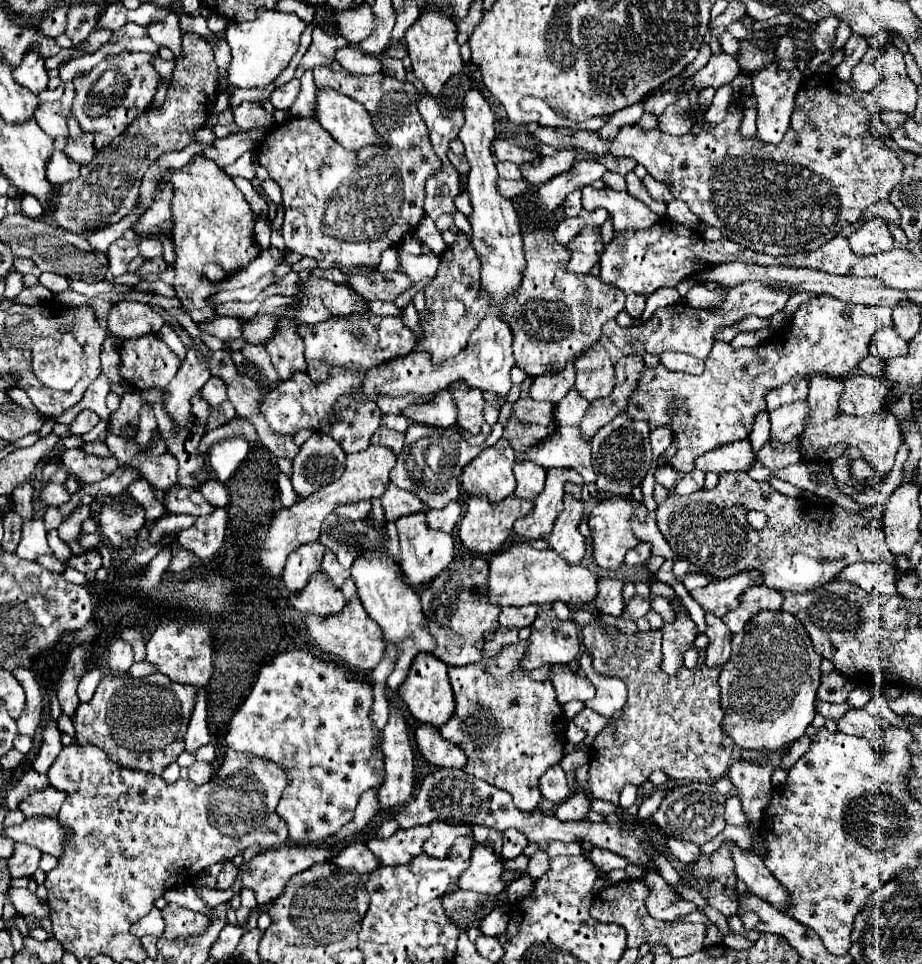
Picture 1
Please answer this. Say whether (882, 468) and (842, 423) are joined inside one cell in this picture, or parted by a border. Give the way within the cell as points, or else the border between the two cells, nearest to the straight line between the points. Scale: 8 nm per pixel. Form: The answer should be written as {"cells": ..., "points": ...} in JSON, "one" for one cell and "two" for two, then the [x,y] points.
{"cells":"one","points":[[880,447]]}

